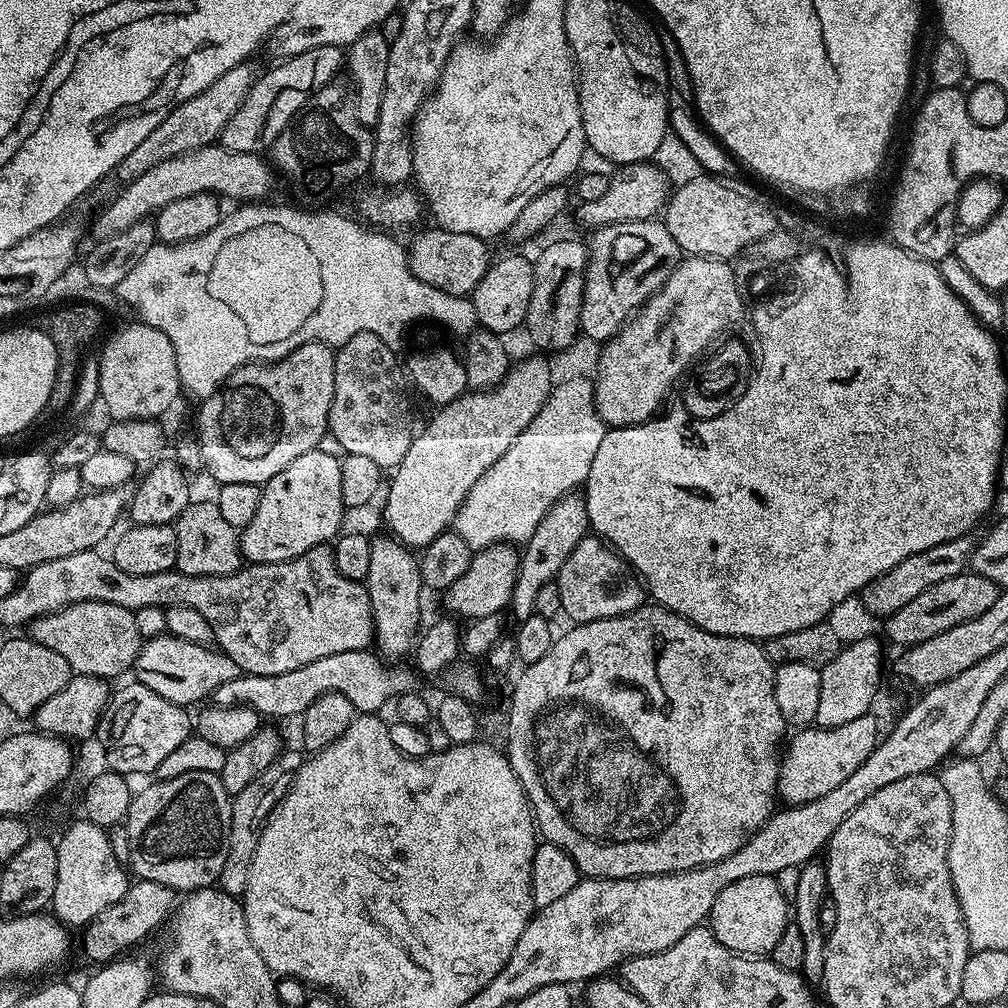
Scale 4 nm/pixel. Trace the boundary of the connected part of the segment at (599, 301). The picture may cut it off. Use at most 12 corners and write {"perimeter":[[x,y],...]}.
{"perimeter":[[659,219],[587,241],[580,330],[603,342],[682,253]]}

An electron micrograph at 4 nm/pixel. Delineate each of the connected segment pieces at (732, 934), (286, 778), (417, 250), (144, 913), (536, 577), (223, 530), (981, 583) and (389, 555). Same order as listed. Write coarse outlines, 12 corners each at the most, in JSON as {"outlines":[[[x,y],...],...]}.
{"outlines":[[[774,876],[730,882],[714,898],[718,942],[749,958],[771,954],[790,902]],[[302,756],[279,759],[232,800],[221,892],[243,897],[268,817]],[[439,226],[407,245],[422,282],[468,296],[490,263],[481,236]],[[133,879],[83,929],[103,966],[142,943],[177,904],[162,882]],[[583,495],[546,510],[520,552],[510,612],[533,615],[589,532]],[[211,499],[175,522],[175,571],[229,576],[242,567],[240,532]],[[971,570],[922,590],[883,621],[899,646],[921,644],[994,606]],[[388,534],[371,541],[364,581],[377,653],[411,653],[420,565]]]}

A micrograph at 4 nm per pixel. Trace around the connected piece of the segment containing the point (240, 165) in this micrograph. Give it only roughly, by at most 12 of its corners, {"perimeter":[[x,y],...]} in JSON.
{"perimeter":[[219,143],[127,181],[92,224],[100,241],[210,192],[260,202],[274,168]]}

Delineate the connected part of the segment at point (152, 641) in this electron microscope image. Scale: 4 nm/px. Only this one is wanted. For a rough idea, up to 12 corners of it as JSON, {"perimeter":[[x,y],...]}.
{"perimeter":[[171,634],[140,645],[135,679],[199,705],[241,675],[229,656]]}

